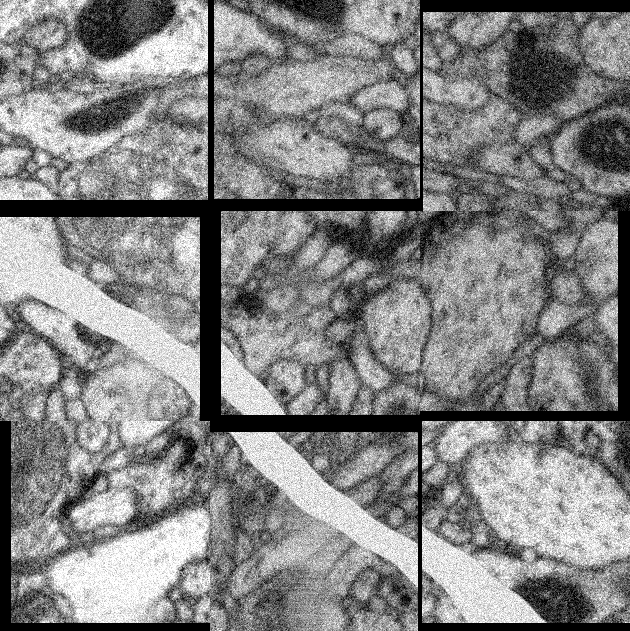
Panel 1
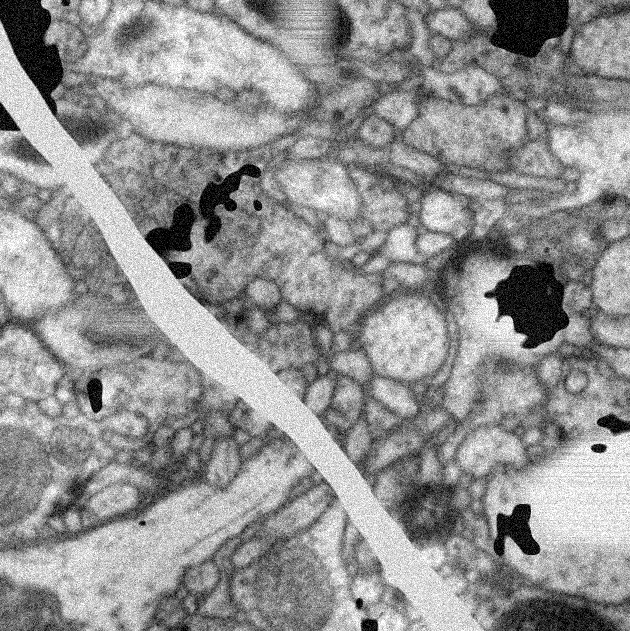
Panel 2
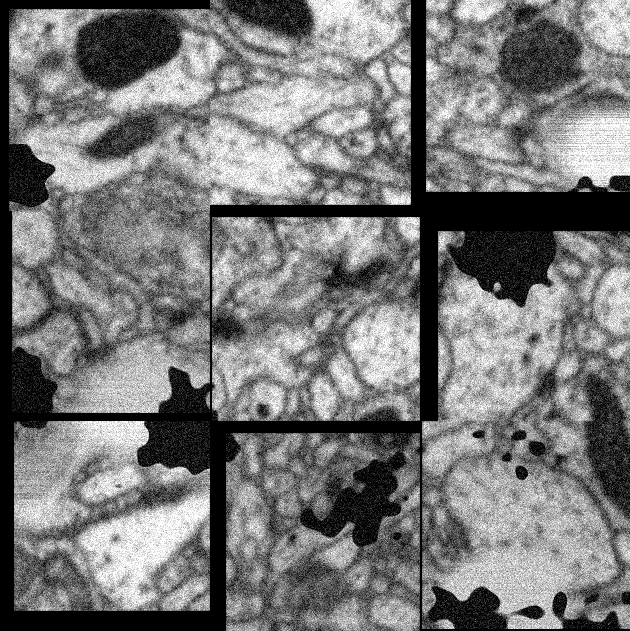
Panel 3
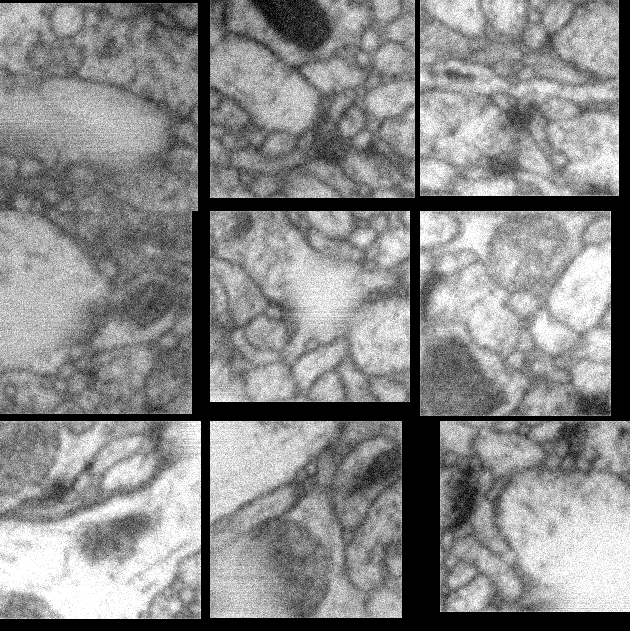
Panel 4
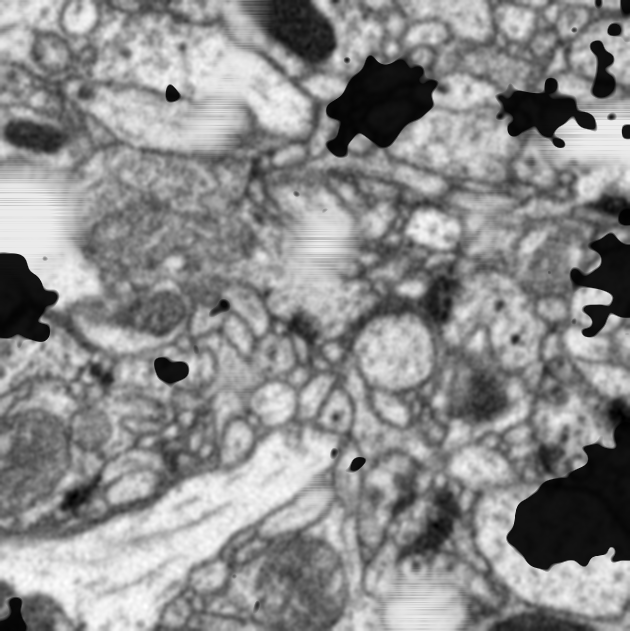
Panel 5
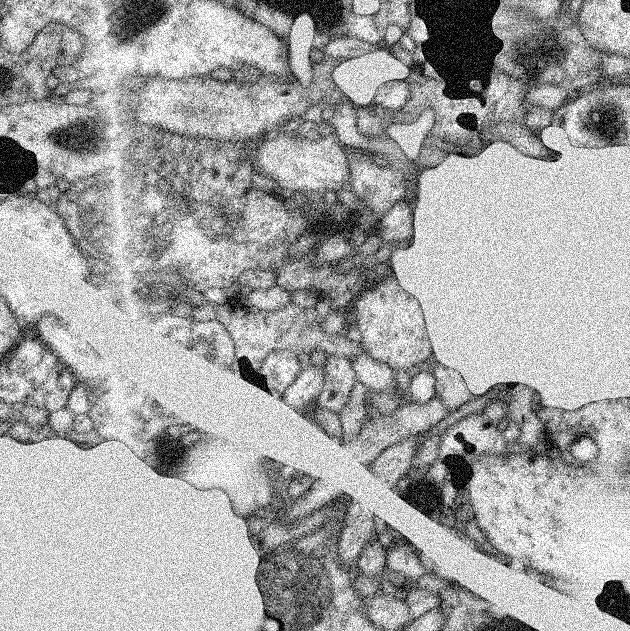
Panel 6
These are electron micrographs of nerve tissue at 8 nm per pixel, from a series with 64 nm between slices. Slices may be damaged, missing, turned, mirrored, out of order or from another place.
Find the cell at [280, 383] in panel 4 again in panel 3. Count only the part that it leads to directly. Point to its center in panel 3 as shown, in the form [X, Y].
[267, 400]

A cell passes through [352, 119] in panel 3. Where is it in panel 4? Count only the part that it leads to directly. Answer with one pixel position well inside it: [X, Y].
[382, 102]

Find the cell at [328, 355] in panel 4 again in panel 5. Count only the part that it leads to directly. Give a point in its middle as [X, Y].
[310, 398]

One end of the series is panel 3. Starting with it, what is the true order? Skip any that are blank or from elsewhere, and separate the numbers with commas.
3, 1, 6, 2, 5, 4

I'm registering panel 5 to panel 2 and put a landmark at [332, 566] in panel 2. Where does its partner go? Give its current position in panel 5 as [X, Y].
[344, 558]

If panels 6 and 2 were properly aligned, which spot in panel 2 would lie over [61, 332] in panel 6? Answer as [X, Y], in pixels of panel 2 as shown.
[50, 319]

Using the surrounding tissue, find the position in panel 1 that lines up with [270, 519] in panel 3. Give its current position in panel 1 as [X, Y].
[236, 542]

